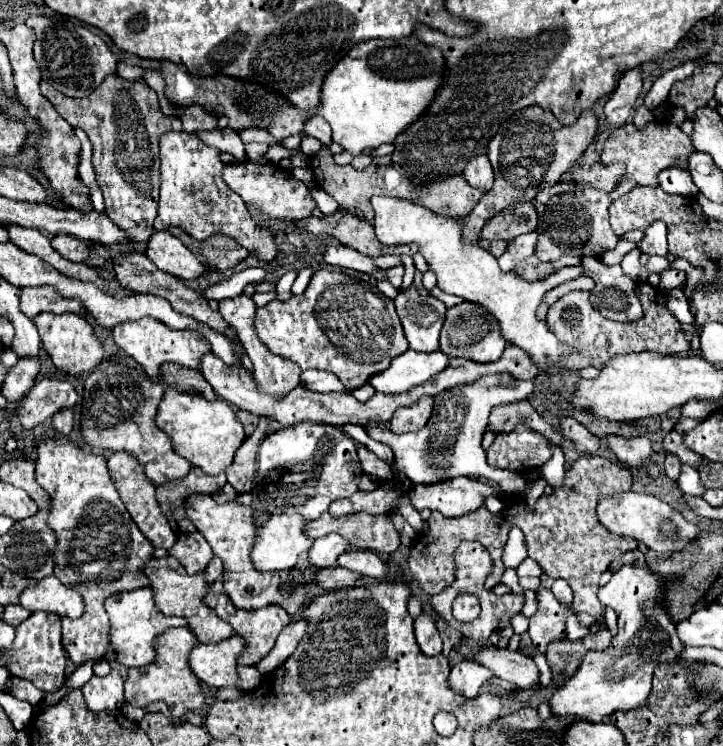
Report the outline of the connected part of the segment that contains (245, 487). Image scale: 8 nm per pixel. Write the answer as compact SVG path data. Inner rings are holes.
M266 415L260 417L256 431L244 439L244 443L240 445L240 449L234 455L232 467L226 469L228 483L238 493L250 493L252 491L252 483L254 483L254 475L256 475L256 455L258 455L258 447L262 443L262 439L266 435L268 421L270 419Z

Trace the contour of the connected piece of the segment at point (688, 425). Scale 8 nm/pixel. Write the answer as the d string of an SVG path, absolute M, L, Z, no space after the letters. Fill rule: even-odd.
M681 417L677 424L675 425L674 429L680 433L684 434L692 429L696 428L704 419L692 419Z

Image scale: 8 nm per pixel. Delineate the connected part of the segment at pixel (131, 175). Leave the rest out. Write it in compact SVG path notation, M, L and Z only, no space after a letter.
M116 73L108 75L100 83L100 87L96 87L88 97L82 99L62 95L48 81L42 81L40 91L50 99L62 119L66 119L72 127L80 127L88 133L94 145L94 169L100 189L104 193L106 215L138 243L136 247L112 247L112 257L116 253L144 253L142 243L146 243L152 235L152 223L156 217L158 201L158 139L168 131L180 131L180 119L160 113L158 95L154 89L148 87L146 81L128 81Z

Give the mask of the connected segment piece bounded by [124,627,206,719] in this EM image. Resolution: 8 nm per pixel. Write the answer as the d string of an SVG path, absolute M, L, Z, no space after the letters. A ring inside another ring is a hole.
M176 627L170 631L164 631L156 639L156 661L144 667L132 667L128 669L128 679L124 683L126 687L126 703L134 707L146 707L152 701L164 701L174 719L182 719L186 711L202 711L206 705L206 697L202 691L202 681L194 675L188 663L188 655L192 647L200 645L196 635L192 635L190 627Z

